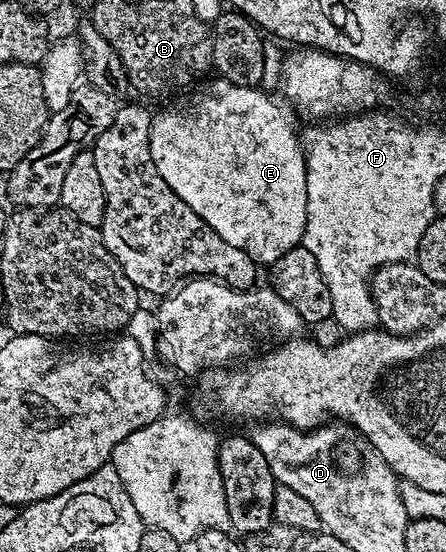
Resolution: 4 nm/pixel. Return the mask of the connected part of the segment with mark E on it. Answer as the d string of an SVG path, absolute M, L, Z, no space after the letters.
M213 79L199 83L193 90L162 106L167 108L151 115L152 162L156 162L160 178L164 178L175 194L188 202L188 206L192 206L192 210L196 210L196 214L200 214L200 218L204 218L228 246L244 250L255 265L269 266L276 262L276 258L288 254L288 250L299 247L304 234L306 153L302 151L300 132L294 129L293 118L268 93L262 92L266 90Z

